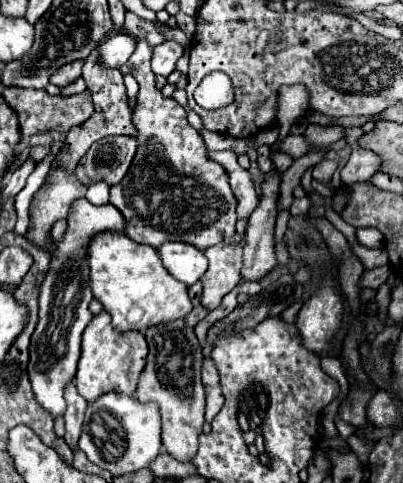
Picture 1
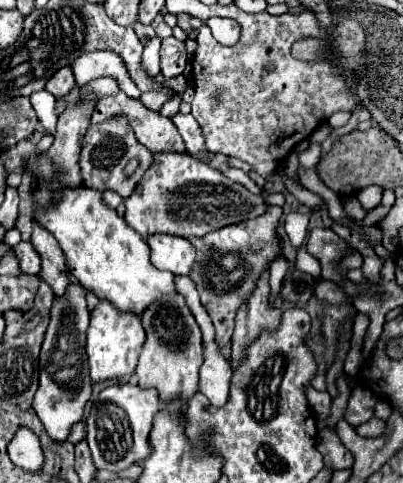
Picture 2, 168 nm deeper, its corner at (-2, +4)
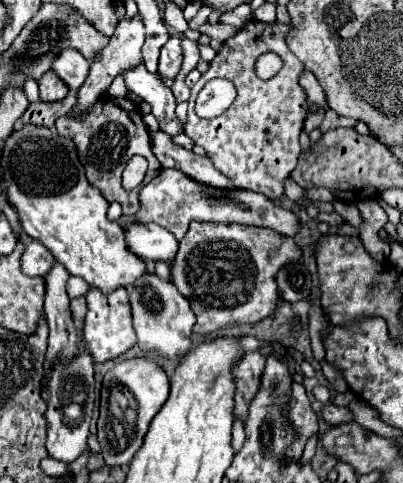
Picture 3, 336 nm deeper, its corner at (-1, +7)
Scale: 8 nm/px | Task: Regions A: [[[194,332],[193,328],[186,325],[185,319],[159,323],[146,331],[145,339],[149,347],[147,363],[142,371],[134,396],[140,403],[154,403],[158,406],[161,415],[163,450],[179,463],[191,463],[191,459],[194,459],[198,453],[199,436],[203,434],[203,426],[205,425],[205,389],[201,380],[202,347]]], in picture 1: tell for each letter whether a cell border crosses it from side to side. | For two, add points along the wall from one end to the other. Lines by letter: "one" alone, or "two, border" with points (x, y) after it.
A: one

